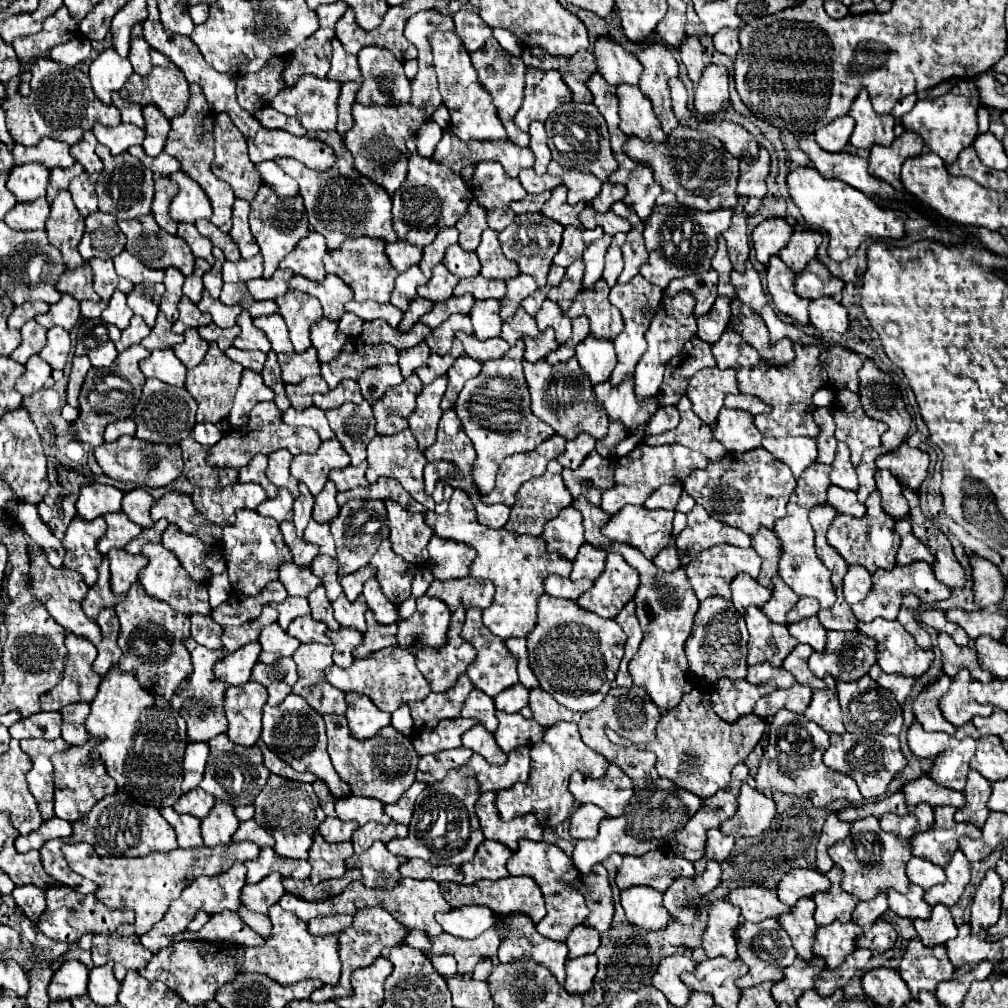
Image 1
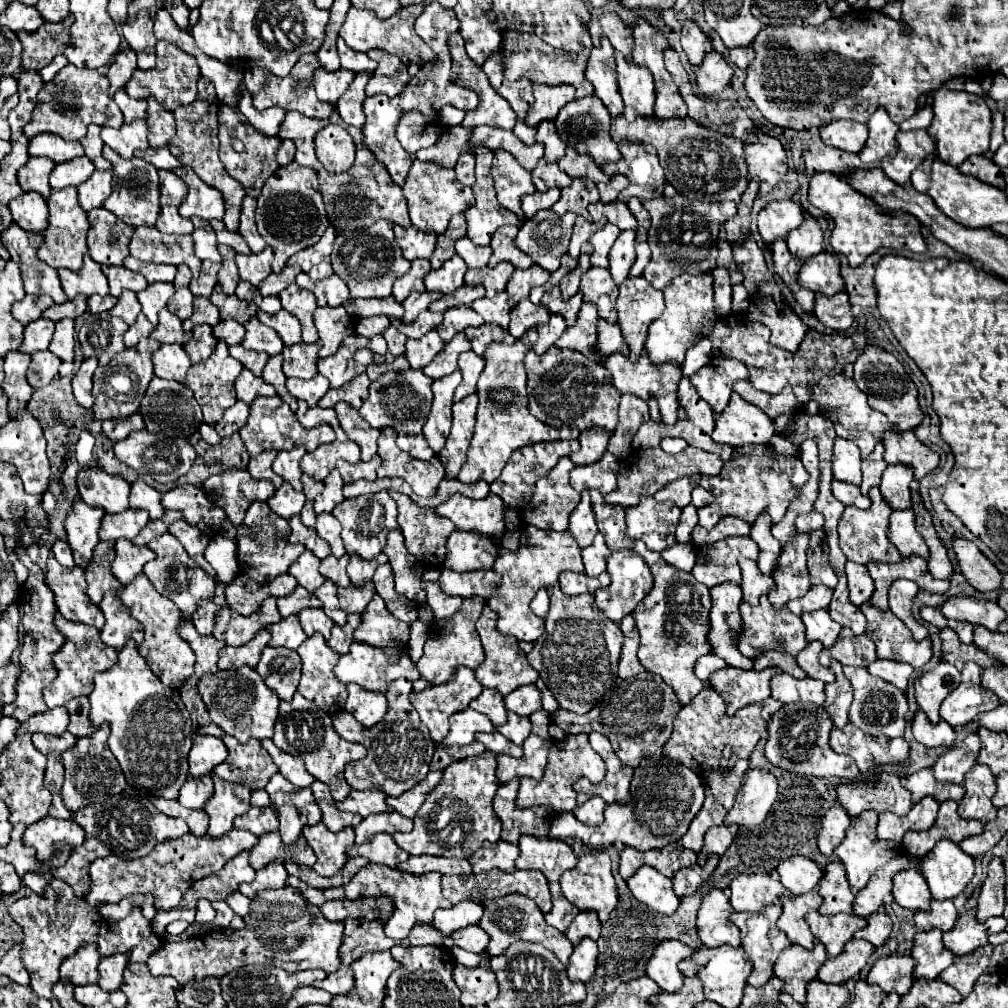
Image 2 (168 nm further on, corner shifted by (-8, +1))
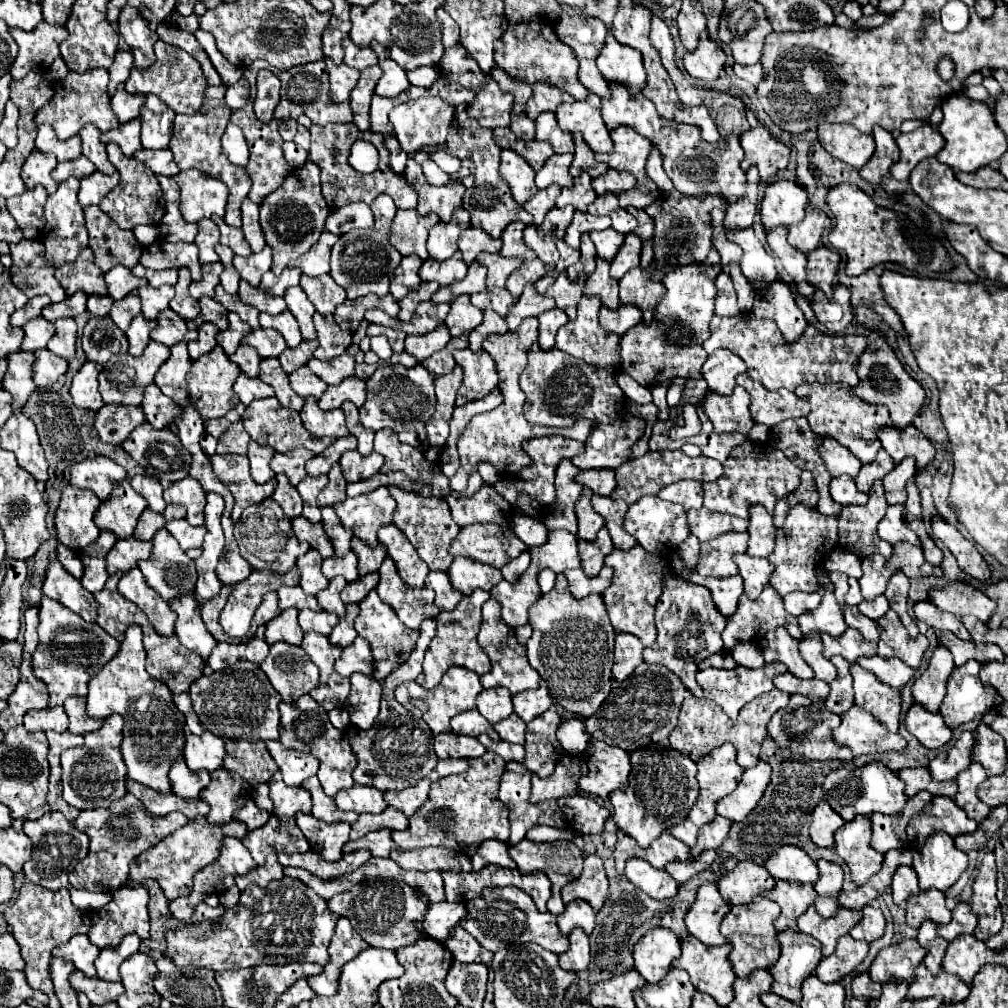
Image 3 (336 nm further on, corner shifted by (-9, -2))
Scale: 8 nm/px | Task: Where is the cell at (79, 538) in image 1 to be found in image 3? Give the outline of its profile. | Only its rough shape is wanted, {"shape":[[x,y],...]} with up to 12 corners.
{"shape":[[65,486],[55,512],[61,544],[73,552],[99,538],[93,516],[101,500]]}

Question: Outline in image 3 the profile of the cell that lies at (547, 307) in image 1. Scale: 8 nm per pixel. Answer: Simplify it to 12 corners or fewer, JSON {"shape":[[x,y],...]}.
{"shape":[[567,272],[545,292],[573,320],[585,276],[571,284]]}

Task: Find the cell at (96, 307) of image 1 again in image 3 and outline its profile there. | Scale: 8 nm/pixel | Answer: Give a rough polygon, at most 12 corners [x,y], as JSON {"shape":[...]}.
{"shape":[[89,296],[87,310],[107,316],[113,306],[109,296]]}

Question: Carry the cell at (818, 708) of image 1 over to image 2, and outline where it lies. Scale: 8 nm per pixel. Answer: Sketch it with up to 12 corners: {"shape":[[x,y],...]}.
{"shape":[[838,661],[836,681],[826,685],[826,711],[836,727],[848,723],[850,681]]}

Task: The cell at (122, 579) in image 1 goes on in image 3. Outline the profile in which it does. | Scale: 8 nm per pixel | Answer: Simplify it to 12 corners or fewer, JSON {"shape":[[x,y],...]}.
{"shape":[[117,540],[107,556],[107,572],[127,574],[149,560],[151,542]]}

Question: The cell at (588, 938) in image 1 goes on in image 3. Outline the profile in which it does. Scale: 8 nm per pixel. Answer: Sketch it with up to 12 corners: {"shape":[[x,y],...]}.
{"shape":[[583,900],[565,906],[557,926],[563,936],[583,928],[591,936],[595,912]]}

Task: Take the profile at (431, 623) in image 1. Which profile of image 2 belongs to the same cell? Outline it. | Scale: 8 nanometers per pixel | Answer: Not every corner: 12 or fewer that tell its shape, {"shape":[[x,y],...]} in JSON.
{"shape":[[424,581],[436,619],[452,617],[462,597],[446,595],[438,583]]}

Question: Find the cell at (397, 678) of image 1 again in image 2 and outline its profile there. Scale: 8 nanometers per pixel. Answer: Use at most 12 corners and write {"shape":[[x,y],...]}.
{"shape":[[354,641],[334,673],[342,683],[386,693],[420,673],[406,649]]}

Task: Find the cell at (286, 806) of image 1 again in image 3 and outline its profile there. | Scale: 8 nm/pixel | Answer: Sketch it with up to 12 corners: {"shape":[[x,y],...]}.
{"shape":[[281,772],[269,790],[277,820],[311,814],[309,792],[285,786]]}

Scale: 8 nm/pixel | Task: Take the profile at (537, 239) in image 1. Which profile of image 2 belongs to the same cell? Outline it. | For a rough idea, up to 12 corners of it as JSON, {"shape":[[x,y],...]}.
{"shape":[[544,209],[516,243],[552,273],[568,251],[574,213]]}

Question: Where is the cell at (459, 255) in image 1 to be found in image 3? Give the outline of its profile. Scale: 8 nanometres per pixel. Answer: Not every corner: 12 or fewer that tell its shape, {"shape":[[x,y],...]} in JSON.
{"shape":[[475,228],[461,234],[459,250],[469,266],[481,252],[495,254],[501,240]]}

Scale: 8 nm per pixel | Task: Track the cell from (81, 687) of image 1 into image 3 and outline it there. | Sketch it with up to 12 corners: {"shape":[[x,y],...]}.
{"shape":[[47,596],[33,672],[49,708],[85,696],[119,652],[97,622]]}

